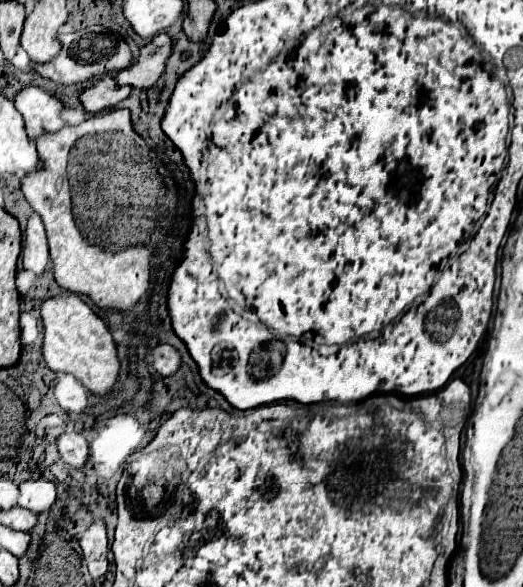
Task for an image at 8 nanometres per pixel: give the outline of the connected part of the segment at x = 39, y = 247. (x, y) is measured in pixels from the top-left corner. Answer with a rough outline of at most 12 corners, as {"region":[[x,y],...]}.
{"region":[[31,215],[25,233],[23,267],[37,275],[51,271],[41,217]]}

